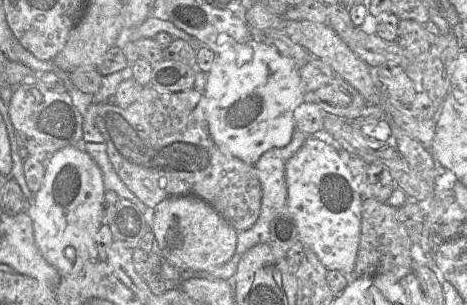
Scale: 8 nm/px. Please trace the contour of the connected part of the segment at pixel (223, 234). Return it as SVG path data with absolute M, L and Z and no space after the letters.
M171 196L160 202L154 208L151 231L164 257L180 270L214 270L236 252L238 231L197 196Z

